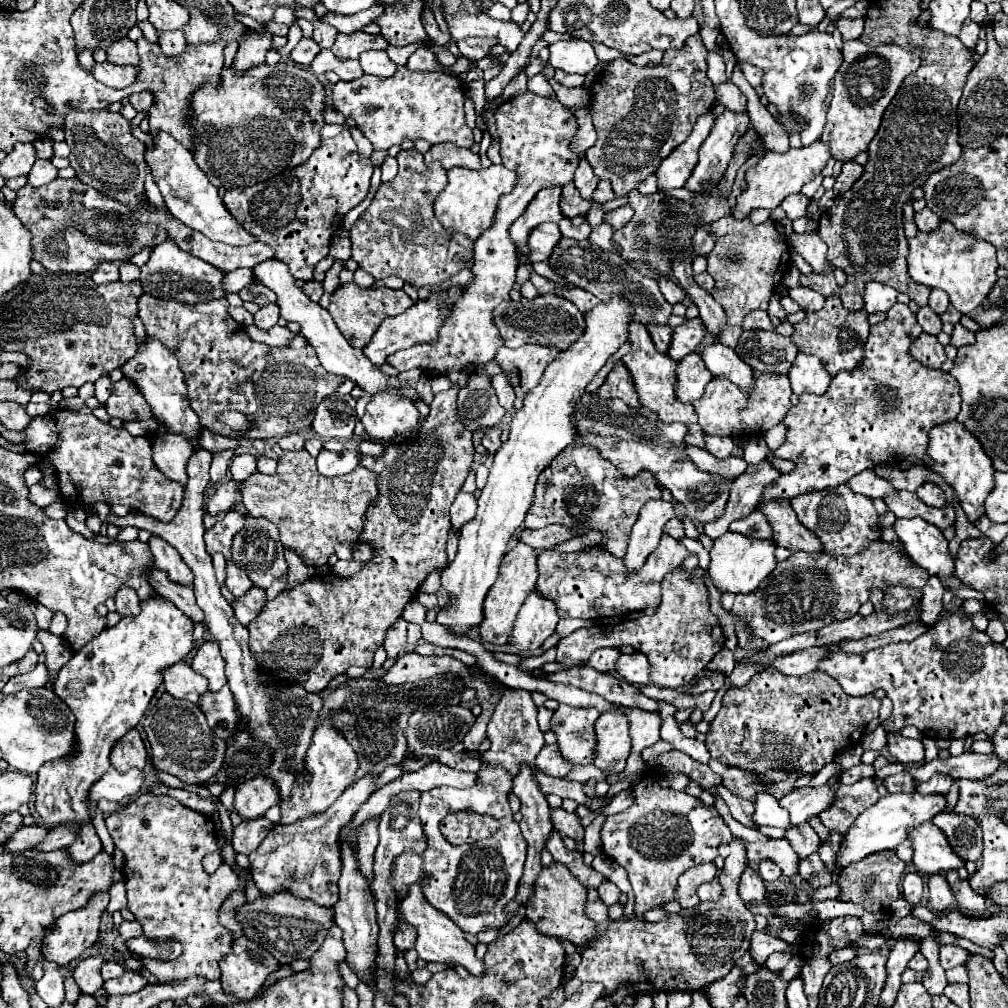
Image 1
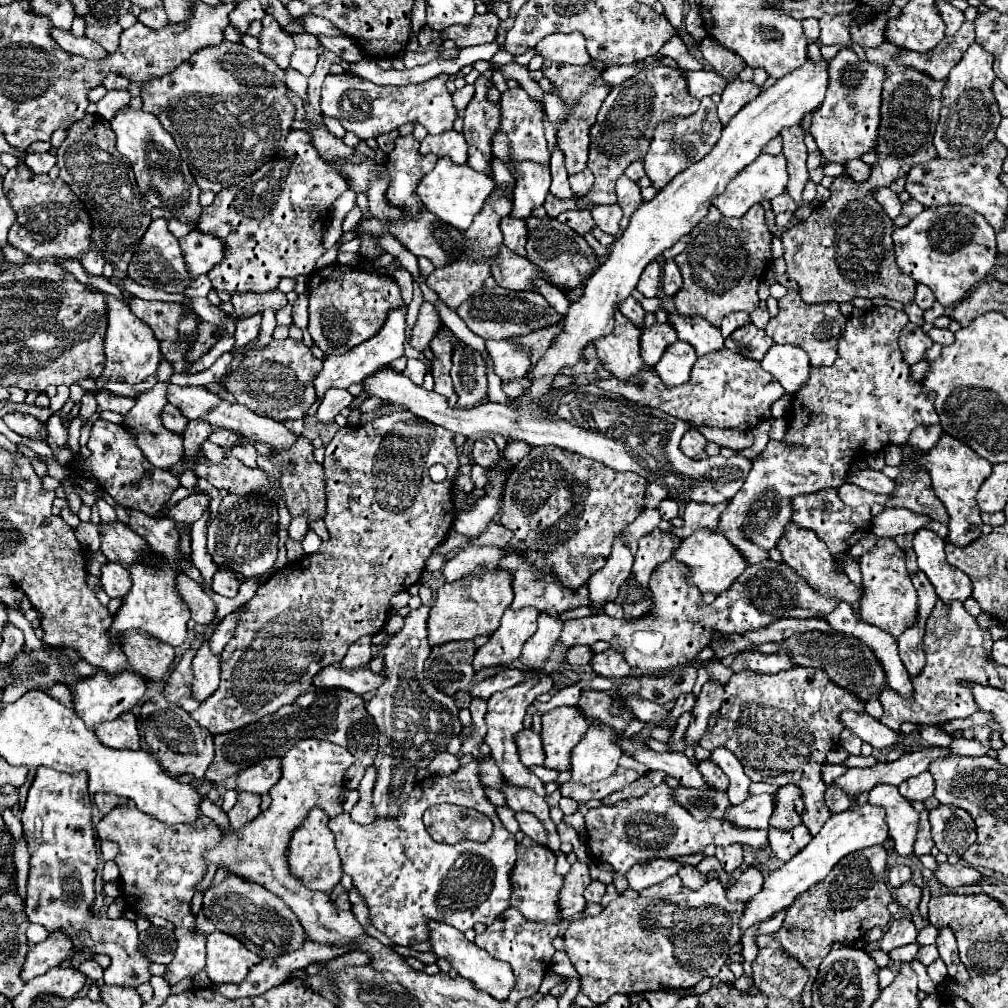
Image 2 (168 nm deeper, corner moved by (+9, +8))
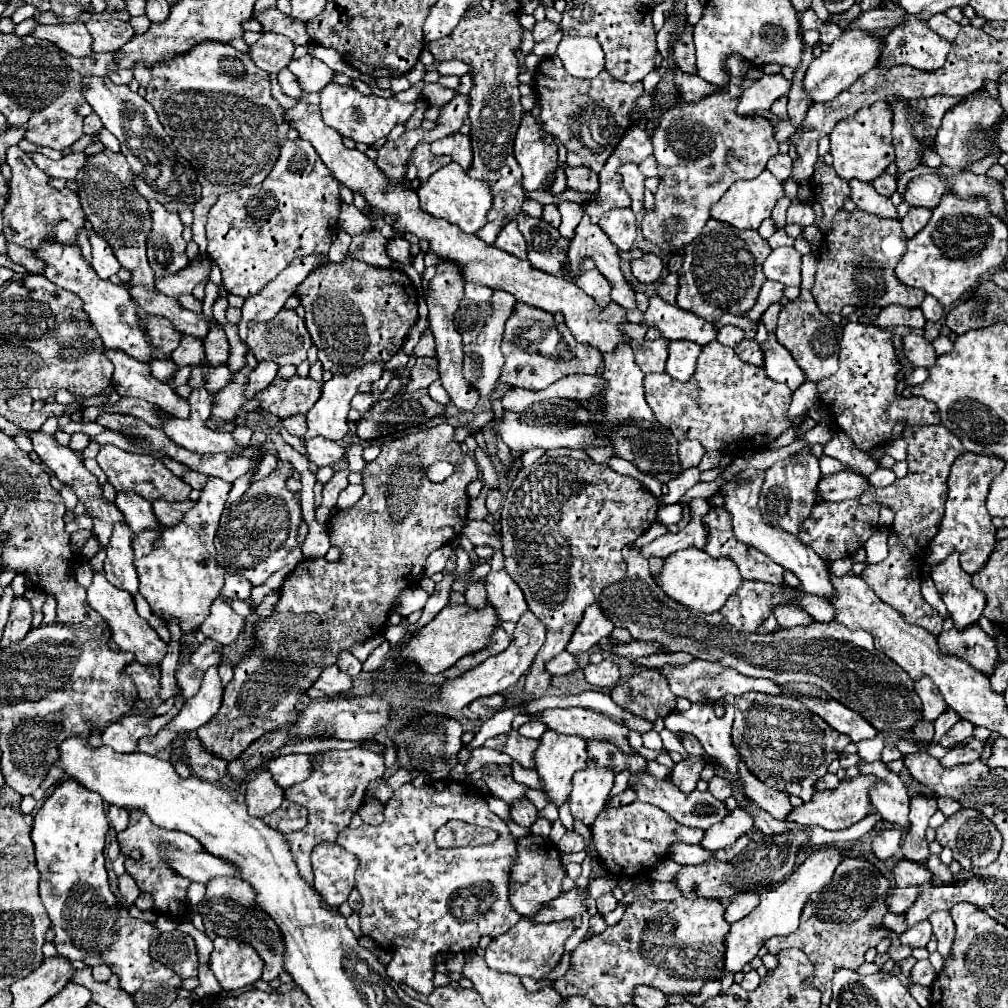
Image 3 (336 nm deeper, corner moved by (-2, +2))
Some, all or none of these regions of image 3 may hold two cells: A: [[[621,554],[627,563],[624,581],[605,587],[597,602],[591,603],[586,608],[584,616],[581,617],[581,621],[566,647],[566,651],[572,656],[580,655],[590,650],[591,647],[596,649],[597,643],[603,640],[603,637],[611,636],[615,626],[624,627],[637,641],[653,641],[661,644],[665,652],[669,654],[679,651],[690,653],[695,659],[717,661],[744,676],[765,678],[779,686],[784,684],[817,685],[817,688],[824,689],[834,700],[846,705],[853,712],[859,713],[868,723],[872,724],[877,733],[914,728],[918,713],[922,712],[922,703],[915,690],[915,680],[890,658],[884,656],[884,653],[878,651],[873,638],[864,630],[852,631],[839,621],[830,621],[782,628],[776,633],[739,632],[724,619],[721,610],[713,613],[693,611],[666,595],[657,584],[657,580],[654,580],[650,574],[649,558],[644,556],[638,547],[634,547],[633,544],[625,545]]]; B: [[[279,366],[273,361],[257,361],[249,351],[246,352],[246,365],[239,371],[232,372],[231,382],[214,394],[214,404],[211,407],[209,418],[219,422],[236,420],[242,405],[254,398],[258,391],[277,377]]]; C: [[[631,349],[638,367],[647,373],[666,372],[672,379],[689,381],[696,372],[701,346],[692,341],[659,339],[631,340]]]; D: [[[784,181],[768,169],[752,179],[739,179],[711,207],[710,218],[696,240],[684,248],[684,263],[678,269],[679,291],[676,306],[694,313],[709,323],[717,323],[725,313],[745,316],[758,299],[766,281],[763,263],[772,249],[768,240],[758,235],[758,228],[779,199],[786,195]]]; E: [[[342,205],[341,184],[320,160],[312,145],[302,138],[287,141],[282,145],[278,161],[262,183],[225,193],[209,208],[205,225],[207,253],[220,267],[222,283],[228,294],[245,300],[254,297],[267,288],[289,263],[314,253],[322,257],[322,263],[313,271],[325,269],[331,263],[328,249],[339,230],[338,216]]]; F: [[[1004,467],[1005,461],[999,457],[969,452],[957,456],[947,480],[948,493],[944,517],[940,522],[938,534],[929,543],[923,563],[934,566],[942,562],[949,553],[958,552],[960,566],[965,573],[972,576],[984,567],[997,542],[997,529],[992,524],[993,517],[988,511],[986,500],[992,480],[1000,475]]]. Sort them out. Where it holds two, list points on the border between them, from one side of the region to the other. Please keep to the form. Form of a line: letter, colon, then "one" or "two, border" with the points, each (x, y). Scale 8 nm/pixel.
A: two, border (596, 603), (605, 614), (614, 626)
B: two, border (259, 362), (248, 375), (248, 383), (245, 389), (245, 397), (247, 399)
C: two, border (670, 340), (667, 344), (668, 354), (665, 361), (665, 371)
D: two, border (710, 216), (737, 228), (756, 230)
E: one
F: one

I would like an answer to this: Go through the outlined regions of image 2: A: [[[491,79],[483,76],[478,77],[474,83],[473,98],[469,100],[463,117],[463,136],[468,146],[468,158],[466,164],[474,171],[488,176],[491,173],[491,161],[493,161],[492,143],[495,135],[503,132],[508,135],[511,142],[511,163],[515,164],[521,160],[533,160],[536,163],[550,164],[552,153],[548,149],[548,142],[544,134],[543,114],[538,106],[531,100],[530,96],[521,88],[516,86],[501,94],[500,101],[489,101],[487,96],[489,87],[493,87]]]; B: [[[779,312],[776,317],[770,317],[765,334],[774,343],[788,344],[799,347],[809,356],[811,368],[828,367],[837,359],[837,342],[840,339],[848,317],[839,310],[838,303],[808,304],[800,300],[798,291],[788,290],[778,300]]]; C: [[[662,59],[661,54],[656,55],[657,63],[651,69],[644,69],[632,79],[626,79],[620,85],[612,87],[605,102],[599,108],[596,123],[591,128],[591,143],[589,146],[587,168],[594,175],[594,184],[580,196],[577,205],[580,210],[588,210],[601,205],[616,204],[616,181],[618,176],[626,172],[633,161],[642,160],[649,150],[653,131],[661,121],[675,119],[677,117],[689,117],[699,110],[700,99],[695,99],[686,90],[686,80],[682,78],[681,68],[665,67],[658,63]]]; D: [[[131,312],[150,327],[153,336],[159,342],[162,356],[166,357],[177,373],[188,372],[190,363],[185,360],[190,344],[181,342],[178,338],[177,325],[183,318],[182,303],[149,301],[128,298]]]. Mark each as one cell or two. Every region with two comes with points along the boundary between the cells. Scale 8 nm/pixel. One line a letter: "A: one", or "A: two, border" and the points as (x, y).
A: two, border (500, 101), (500, 116), (501, 131)
B: one
C: one
D: one

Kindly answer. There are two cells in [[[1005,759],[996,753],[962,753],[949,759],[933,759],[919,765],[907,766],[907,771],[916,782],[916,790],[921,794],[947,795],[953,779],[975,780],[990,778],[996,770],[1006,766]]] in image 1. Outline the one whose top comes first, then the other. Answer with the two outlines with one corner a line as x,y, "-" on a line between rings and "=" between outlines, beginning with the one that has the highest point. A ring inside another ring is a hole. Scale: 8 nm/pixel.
962,753
958,757
950,756
949,759
933,759
930,762
922,762
919,765
907,766
907,771
911,774
914,781
923,782
935,773
950,774
953,779
975,780
979,782
982,779
990,778
996,770
1006,766
1005,759
996,753
978,754
=
935,773
933,777
923,782
917,782
916,790
921,794
947,795
951,788
953,777
950,774

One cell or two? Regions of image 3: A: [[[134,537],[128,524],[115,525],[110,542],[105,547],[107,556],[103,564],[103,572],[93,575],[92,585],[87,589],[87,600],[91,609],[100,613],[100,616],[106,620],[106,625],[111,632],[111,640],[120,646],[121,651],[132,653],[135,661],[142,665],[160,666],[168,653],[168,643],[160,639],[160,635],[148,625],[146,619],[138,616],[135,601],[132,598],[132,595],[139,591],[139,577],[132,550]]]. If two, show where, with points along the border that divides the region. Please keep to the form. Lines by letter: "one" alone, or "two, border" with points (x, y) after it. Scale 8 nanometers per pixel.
A: two, border (103, 571), (105, 578), (111, 584), (132, 594)

